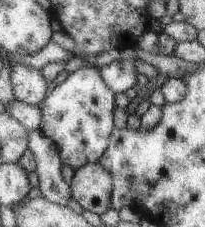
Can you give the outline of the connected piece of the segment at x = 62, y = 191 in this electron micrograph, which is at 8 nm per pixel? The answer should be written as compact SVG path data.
M38 128L29 130L27 149L35 157L35 172L39 177L39 187L35 193L53 204L68 206L72 190L63 178L57 145Z

